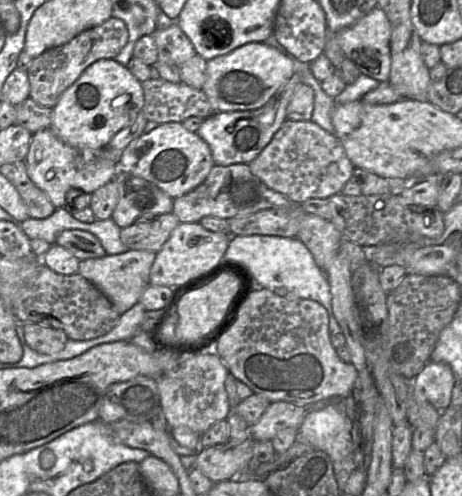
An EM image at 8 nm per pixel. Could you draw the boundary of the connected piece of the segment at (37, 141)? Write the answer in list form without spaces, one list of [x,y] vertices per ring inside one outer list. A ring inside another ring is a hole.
[[[51,128],[33,133],[26,156],[27,172],[31,180],[43,190],[56,208],[66,206],[66,194],[70,189],[80,189],[92,194],[95,190],[114,180],[119,162],[105,148],[74,147],[61,140]]]

